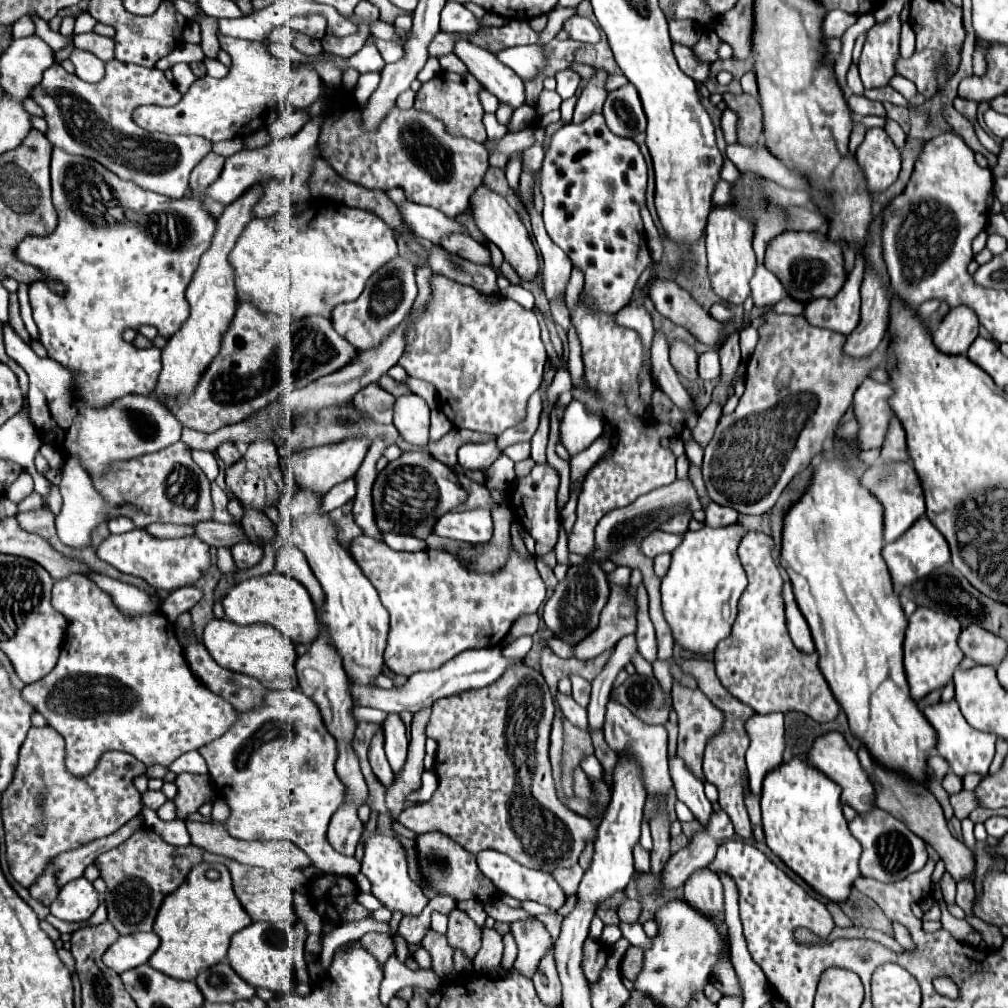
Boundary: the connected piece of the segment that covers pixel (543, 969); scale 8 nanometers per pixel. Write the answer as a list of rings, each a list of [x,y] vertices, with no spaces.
[[[551,945],[545,951],[545,955],[543,955],[543,959],[541,959],[541,963],[539,963],[539,967],[533,975],[533,983],[535,983],[535,989],[537,989],[543,1003],[553,1005],[553,1007],[559,1005],[559,1001],[561,1001],[561,981],[557,981],[555,945]]]

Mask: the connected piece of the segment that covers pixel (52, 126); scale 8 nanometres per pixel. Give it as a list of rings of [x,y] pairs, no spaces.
[[[111,59],[105,65],[103,81],[85,83],[77,75],[67,73],[59,63],[55,63],[43,73],[43,79],[37,85],[37,89],[31,91],[31,99],[45,113],[43,119],[47,121],[47,127],[49,127],[47,139],[53,147],[59,147],[71,155],[95,159],[101,165],[105,165],[109,171],[119,175],[121,179],[133,181],[135,185],[139,185],[143,189],[167,195],[171,199],[181,199],[187,193],[191,169],[197,165],[197,161],[201,161],[201,157],[205,157],[205,153],[211,151],[211,143],[201,139],[201,137],[187,137],[187,135],[185,137],[171,137],[171,135],[163,135],[163,133],[149,133],[133,121],[133,111],[145,103],[167,107],[167,105],[175,105],[181,99],[181,93],[177,91],[177,87],[163,75],[163,71],[159,71],[155,67],[145,69],[145,67],[125,65],[117,59]]]

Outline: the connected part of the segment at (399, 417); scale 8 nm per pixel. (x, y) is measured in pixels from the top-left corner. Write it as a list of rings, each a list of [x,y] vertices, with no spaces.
[[[407,393],[397,397],[393,409],[393,425],[405,441],[413,445],[427,445],[429,437],[429,405],[423,397]]]

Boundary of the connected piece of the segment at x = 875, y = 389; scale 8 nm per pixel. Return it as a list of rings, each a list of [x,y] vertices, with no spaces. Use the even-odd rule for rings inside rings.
[[[865,379],[855,393],[855,417],[861,423],[859,441],[861,449],[879,447],[885,441],[889,421],[893,411],[889,407],[889,397],[893,395],[893,387],[887,383],[877,383],[873,379]]]

